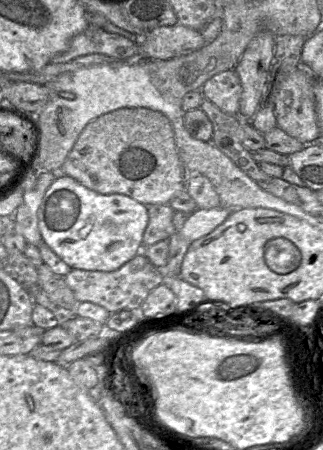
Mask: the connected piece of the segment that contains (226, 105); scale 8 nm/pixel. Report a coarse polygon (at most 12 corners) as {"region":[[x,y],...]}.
{"region":[[234,70],[216,74],[200,91],[238,116],[242,86]]}

